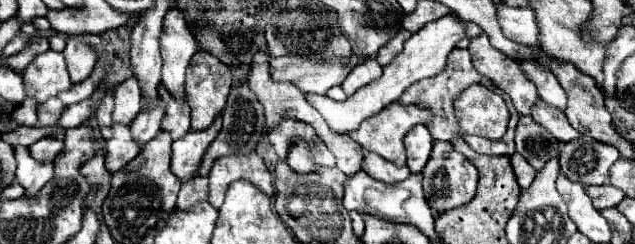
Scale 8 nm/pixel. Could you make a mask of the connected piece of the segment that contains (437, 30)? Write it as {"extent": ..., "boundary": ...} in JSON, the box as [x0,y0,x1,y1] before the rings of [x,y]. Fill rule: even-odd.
{"extent":[307,16,465,134],"boundary":[[[443,16],[435,22],[425,24],[419,32],[415,32],[407,42],[401,54],[395,56],[395,60],[391,60],[387,66],[383,66],[383,76],[371,84],[367,84],[365,88],[359,88],[353,96],[349,96],[345,102],[335,102],[329,96],[317,96],[317,94],[307,94],[307,102],[325,118],[325,122],[329,124],[331,132],[335,134],[349,134],[353,130],[357,130],[361,126],[363,120],[375,116],[377,112],[381,112],[387,104],[397,102],[401,98],[401,94],[415,82],[429,78],[429,76],[437,76],[443,68],[445,68],[445,60],[449,56],[449,52],[455,48],[455,44],[465,36],[465,26],[451,18],[451,16]]]}

